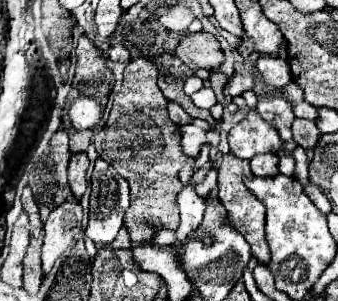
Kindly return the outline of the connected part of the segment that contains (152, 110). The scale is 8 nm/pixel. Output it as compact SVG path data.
M144 57L132 59L124 69L124 83L114 97L106 125L98 131L94 145L98 155L110 163L130 185L132 203L124 215L124 227L128 229L134 245L152 241L160 229L178 229L180 215L176 195L184 187L178 179L178 171L184 165L194 165L182 153L180 127L168 119L166 97L158 89L158 67Z

